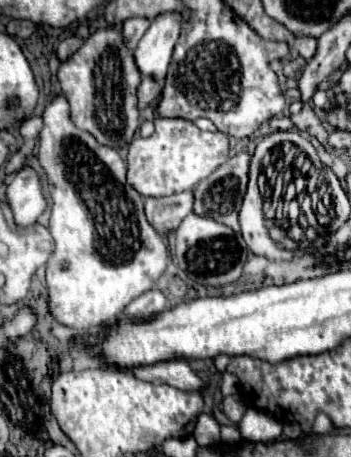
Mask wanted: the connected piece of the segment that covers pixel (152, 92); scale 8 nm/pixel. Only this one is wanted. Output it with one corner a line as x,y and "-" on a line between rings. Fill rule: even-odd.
142,76
142,82
138,86
138,108
148,108
154,100
158,102
162,98
162,84
154,80
154,76

